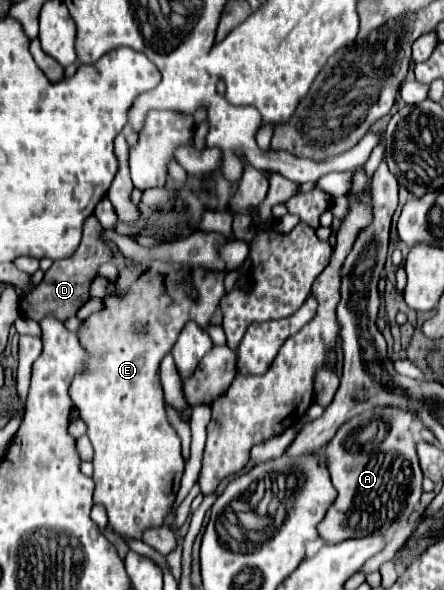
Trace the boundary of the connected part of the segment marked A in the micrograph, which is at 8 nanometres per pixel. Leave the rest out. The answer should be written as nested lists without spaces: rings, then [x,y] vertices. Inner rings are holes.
[[[376,407],[344,423],[328,443],[326,459],[338,497],[318,525],[318,533],[326,543],[372,535],[380,531],[380,527],[390,527],[406,509],[408,515],[414,511],[416,501],[412,499],[412,479],[420,467],[414,439],[410,435],[412,421],[414,413]]]

